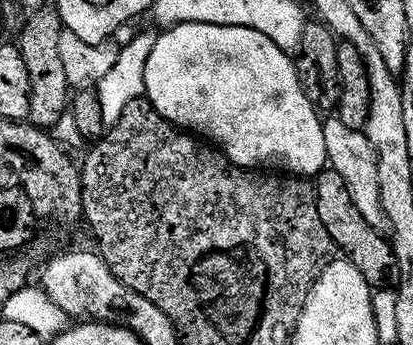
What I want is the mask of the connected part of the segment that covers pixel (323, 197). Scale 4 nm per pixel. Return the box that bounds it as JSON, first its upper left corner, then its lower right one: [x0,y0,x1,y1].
[314,168,396,287]

